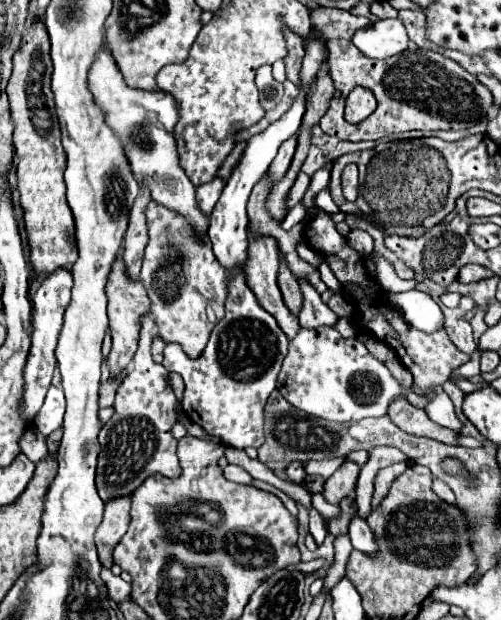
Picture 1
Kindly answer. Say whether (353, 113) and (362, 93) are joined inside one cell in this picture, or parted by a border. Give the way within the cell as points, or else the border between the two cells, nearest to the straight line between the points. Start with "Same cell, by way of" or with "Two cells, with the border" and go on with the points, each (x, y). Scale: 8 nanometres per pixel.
Same cell, by way of (364, 105)

